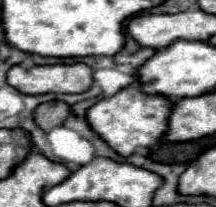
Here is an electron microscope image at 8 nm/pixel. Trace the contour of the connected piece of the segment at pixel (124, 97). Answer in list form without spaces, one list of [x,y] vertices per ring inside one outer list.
[[[130,84],[118,94],[98,100],[92,108],[88,108],[88,124],[92,130],[120,156],[130,156],[138,148],[148,148],[160,140],[160,136],[168,128],[168,116],[172,110],[172,102],[164,96],[148,96],[140,92],[140,84]]]

